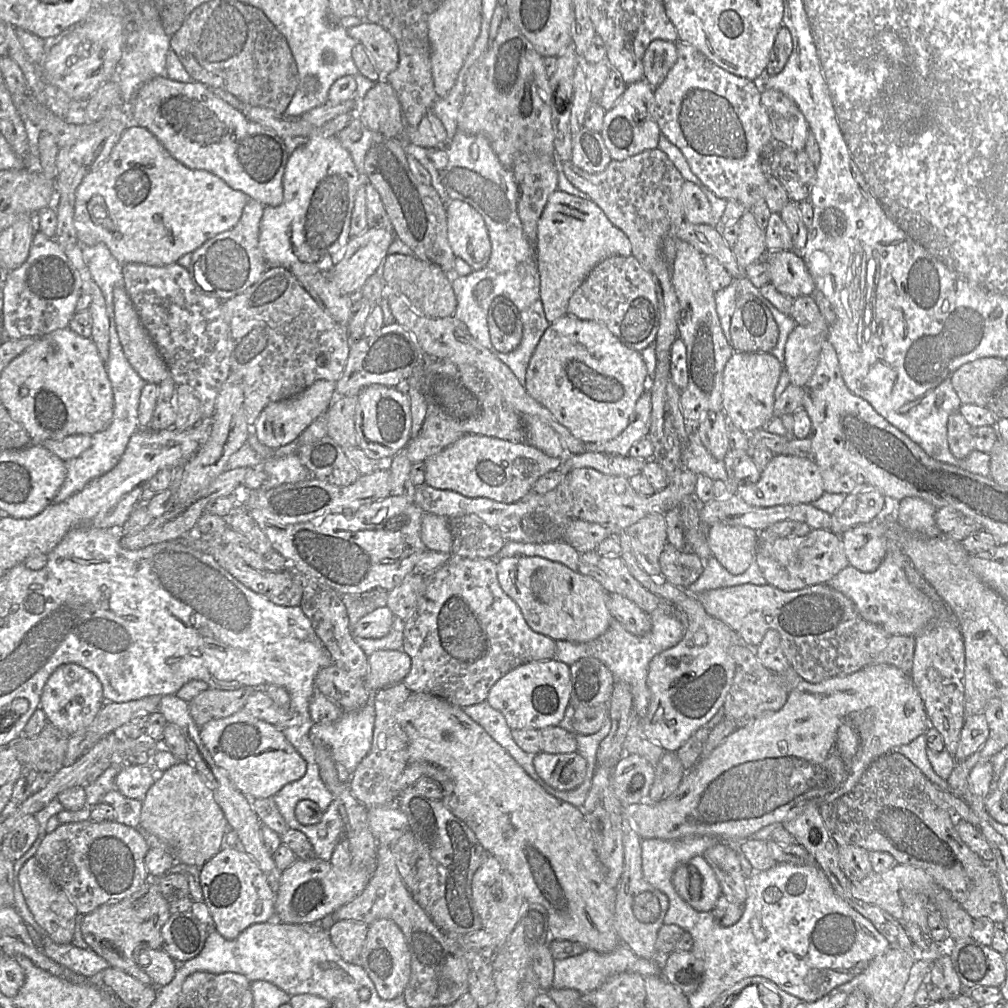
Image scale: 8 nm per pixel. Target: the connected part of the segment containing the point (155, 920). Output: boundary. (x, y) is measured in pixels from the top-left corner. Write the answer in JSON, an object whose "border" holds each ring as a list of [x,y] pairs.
{"border":[[[150,877],[141,888],[132,895],[119,900],[110,901],[83,916],[81,921],[82,937],[88,947],[103,957],[110,967],[131,975],[143,984],[152,985],[152,980],[134,960],[136,948],[161,949],[162,927],[171,916],[170,904],[162,896],[158,887],[160,877]]]}

